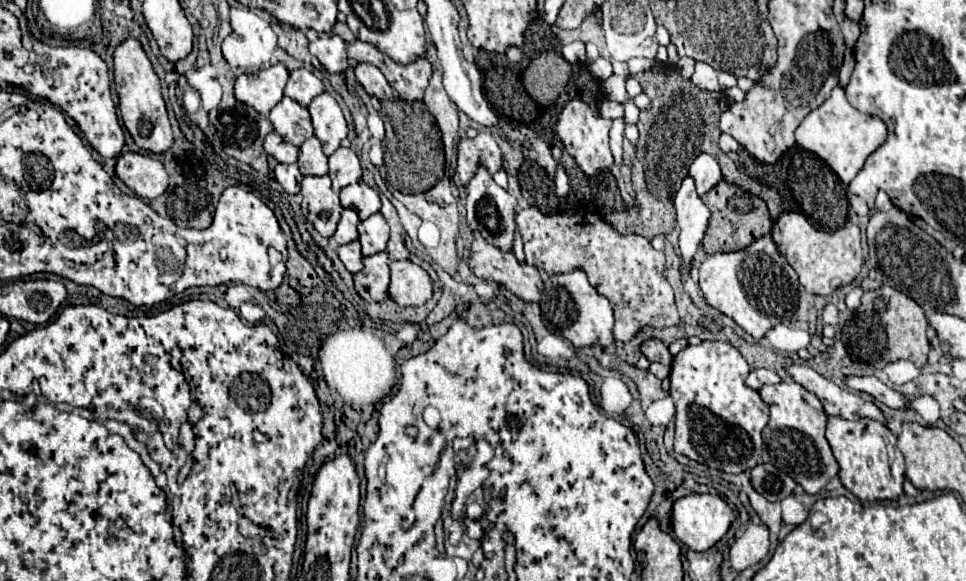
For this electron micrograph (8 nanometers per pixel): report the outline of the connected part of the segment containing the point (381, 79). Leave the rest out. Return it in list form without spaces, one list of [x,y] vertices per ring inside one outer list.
[[[357,63],[355,65],[355,77],[369,95],[373,95],[377,99],[391,99],[393,97],[391,85],[387,83],[385,75],[375,65]]]

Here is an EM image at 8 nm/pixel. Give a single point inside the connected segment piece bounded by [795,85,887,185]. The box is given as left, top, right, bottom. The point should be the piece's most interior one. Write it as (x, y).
(843, 137)

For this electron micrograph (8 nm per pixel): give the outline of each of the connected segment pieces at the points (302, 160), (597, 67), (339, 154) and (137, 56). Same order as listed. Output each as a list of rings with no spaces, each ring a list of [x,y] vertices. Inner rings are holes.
[[[317,137],[307,139],[301,147],[299,147],[299,169],[303,175],[327,175],[327,157],[323,153],[321,141]]]
[[[603,57],[595,59],[593,63],[589,63],[589,71],[597,77],[597,79],[607,79],[611,75],[611,63]]]
[[[339,147],[329,157],[329,177],[333,181],[333,189],[337,191],[357,183],[361,179],[361,165],[357,153],[349,147]]]
[[[129,37],[115,49],[113,57],[115,57],[115,89],[119,95],[119,111],[127,131],[141,149],[151,153],[165,153],[173,143],[173,131],[161,95],[161,81],[147,53],[143,51],[137,39]]]

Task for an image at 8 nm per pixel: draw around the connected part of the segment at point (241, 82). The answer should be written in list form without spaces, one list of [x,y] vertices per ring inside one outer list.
[[[277,63],[253,75],[241,75],[235,81],[235,97],[267,117],[269,111],[283,99],[287,81],[287,67],[283,63]]]

